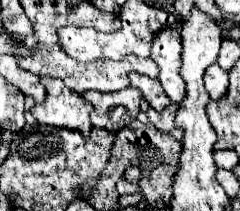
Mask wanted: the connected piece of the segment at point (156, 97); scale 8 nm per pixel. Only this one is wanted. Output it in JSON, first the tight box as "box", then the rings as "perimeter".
{"box":[129,73,171,111],"perimeter":[[[129,73],[129,79],[131,79],[131,85],[143,93],[143,97],[149,101],[153,109],[163,111],[165,107],[171,105],[171,99],[165,95],[159,79],[151,79],[151,77],[137,75],[137,73]]]}

